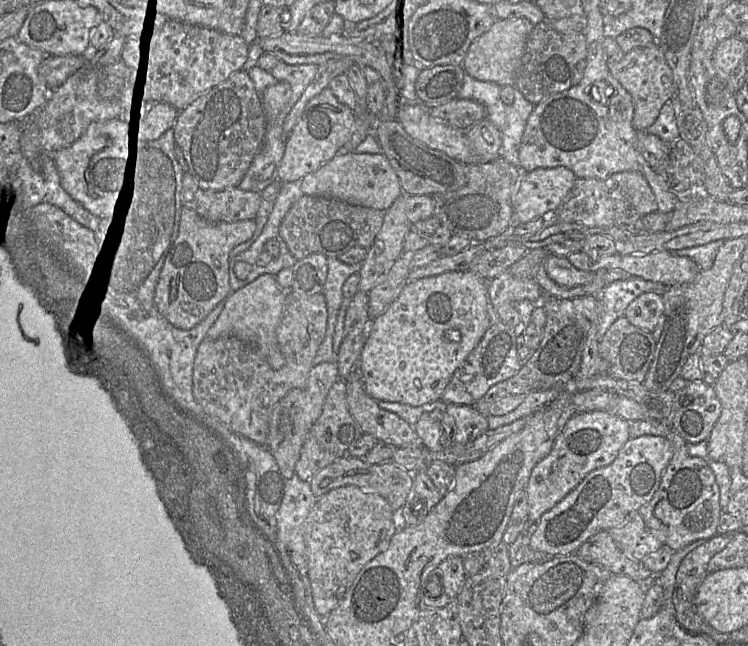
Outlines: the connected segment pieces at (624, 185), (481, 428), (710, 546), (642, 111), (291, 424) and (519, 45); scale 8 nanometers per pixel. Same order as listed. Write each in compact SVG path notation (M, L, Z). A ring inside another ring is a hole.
M624 171L613 175L619 188L630 203L630 208L646 215L658 210L655 194L638 171Z
M446 404L446 412L456 423L455 443L472 443L479 435L489 429L488 419L474 406Z
M717 533L687 554L676 574L673 605L677 622L686 630L711 628L698 614L694 598L706 577L710 559L731 540L731 533Z
M657 41L649 46L625 53L621 61L608 65L611 75L630 93L634 103L632 125L637 131L646 131L657 119L663 105L671 100L673 73Z
M323 362L315 365L309 372L306 386L292 389L275 405L269 422L267 448L273 455L284 480L294 475L295 465L300 458L308 432L322 413L326 397L338 379L336 362Z
M523 17L497 19L488 31L470 45L462 64L467 74L481 81L494 82L500 87L515 86L526 42L534 26Z

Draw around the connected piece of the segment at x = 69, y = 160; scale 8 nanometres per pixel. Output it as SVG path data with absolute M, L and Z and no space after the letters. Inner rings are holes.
M117 119L92 123L80 138L52 155L62 188L90 213L100 219L105 218L121 203L144 141L145 133L142 130L122 125Z

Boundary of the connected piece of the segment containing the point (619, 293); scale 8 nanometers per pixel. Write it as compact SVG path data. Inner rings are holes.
M631 276L608 284L600 293L600 317L597 340L602 340L610 326L624 316L629 304L646 292L662 294L667 287L661 283Z

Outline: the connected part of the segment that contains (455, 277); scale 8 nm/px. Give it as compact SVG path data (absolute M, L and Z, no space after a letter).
M452 271L436 276L430 276L415 281L409 281L398 297L369 325L368 338L362 349L358 362L362 373L366 393L376 401L398 402L410 406L422 406L438 400L450 382L454 372L461 366L468 355L475 349L491 323L488 317L488 282L480 275L470 271Z

